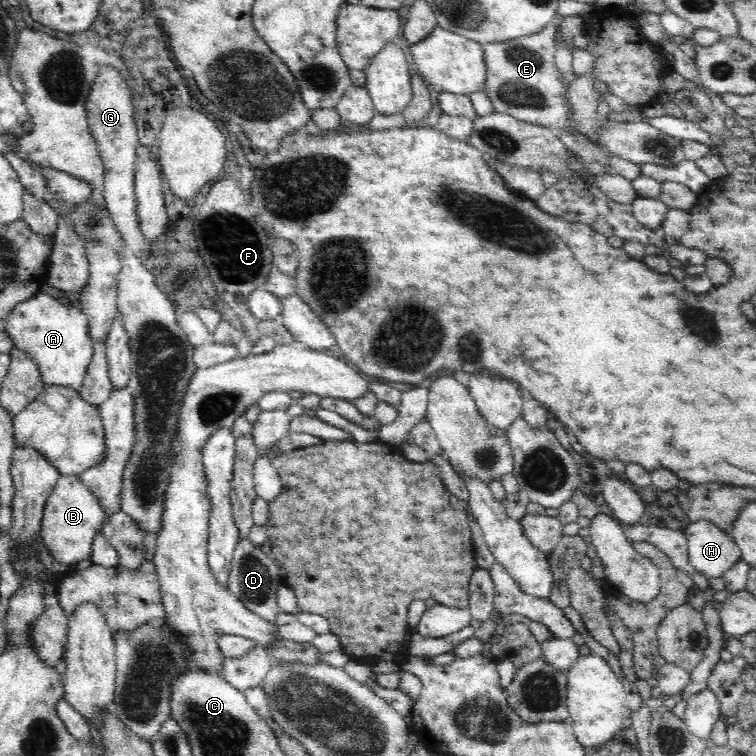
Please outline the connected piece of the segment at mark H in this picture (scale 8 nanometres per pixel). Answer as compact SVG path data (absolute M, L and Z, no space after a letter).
M708 520L685 525L690 564L705 576L722 577L740 559L740 547L726 530Z

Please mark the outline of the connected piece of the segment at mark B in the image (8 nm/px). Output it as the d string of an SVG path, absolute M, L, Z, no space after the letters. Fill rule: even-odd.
M61 475L44 504L41 535L52 556L58 562L74 568L81 560L90 558L93 540L105 522L105 508L99 498L84 484L81 475Z

